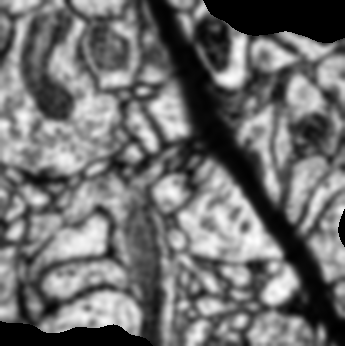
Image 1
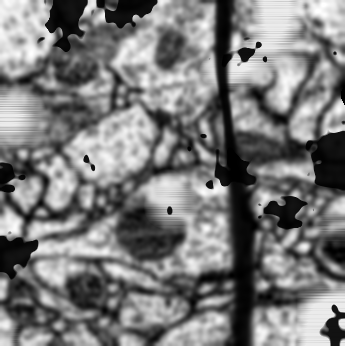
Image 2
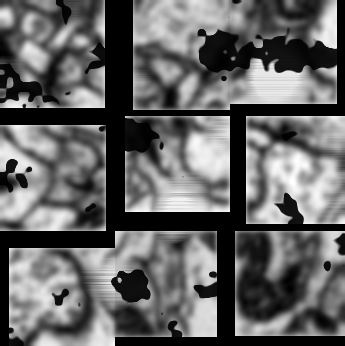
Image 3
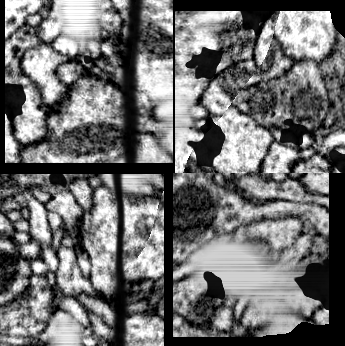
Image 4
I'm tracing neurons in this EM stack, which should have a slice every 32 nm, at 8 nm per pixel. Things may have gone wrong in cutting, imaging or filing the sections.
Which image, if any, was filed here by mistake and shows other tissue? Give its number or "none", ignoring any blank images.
3

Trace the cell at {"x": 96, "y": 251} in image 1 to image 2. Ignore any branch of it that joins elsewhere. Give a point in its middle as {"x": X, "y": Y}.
{"x": 290, "y": 71}

